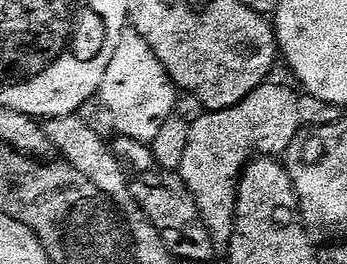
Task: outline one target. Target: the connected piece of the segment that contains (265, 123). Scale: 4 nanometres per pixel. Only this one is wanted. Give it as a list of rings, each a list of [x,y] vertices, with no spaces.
[[[267,82],[252,90],[252,94],[248,94],[248,98],[236,106],[219,112],[206,110],[201,114],[203,116],[198,121],[194,120],[189,125],[189,140],[184,150],[180,175],[194,195],[210,235],[215,241],[226,242],[234,235],[238,181],[246,165],[251,163],[255,155],[253,152],[259,148],[262,154],[285,153],[297,140],[303,127],[302,112],[298,109],[298,100],[292,89]]]

